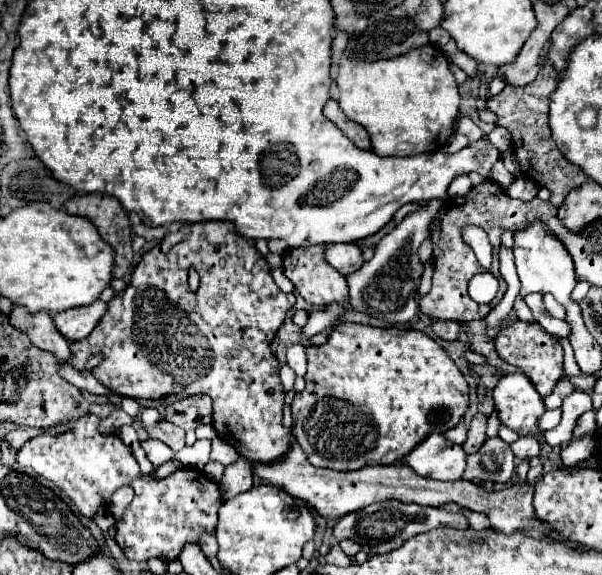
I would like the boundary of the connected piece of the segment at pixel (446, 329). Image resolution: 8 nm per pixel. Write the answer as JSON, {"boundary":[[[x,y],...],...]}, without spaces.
{"boundary":[[[430,319],[432,321],[432,329],[438,337],[446,339],[446,341],[456,341],[462,335],[462,325],[460,323],[444,323],[444,319]]]}

